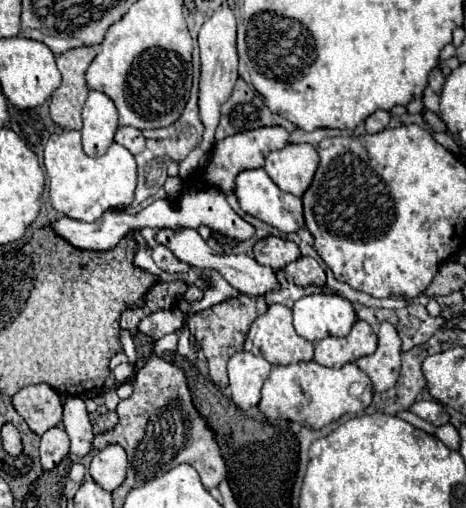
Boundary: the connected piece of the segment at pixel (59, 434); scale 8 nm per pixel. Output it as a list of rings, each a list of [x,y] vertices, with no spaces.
[[[57,426],[49,428],[41,436],[41,464],[43,464],[43,470],[55,468],[55,464],[59,464],[67,454],[69,454],[69,436],[65,434],[65,430],[57,428]]]

